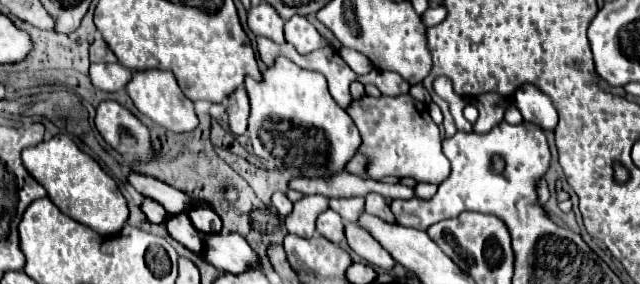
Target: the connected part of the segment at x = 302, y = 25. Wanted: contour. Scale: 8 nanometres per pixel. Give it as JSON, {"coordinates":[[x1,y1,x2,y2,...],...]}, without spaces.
{"coordinates":[[293,16,285,22,285,38,297,48,299,54,309,54,317,48,327,46,317,28,303,16]]}

